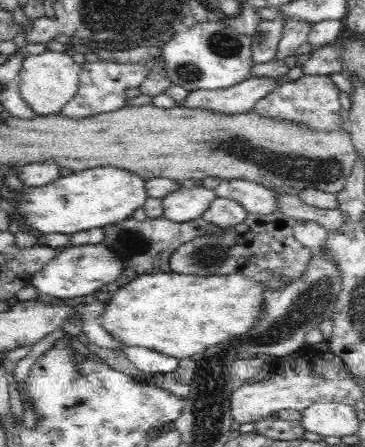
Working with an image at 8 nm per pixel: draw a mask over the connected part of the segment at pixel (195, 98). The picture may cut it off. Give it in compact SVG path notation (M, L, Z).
M252 77L235 84L228 86L228 88L218 90L192 90L186 96L186 100L182 104L177 104L182 107L192 109L208 109L216 113L238 114L252 111L254 105L272 90L276 90L280 86L278 79L272 77Z

